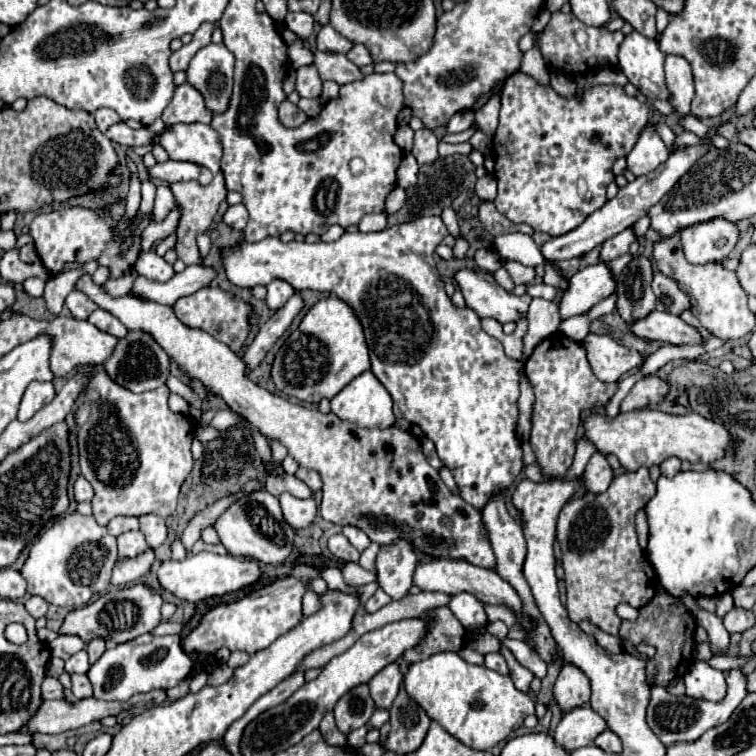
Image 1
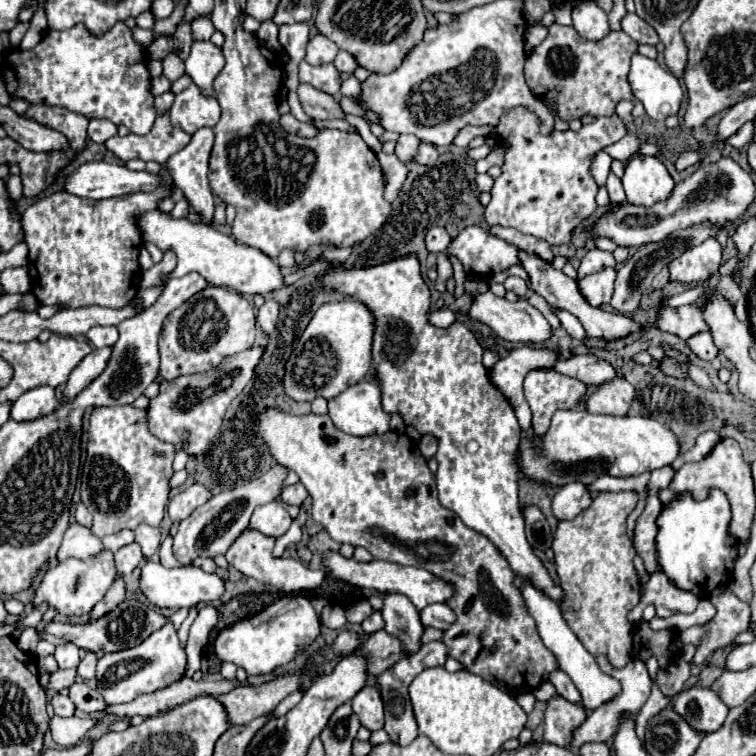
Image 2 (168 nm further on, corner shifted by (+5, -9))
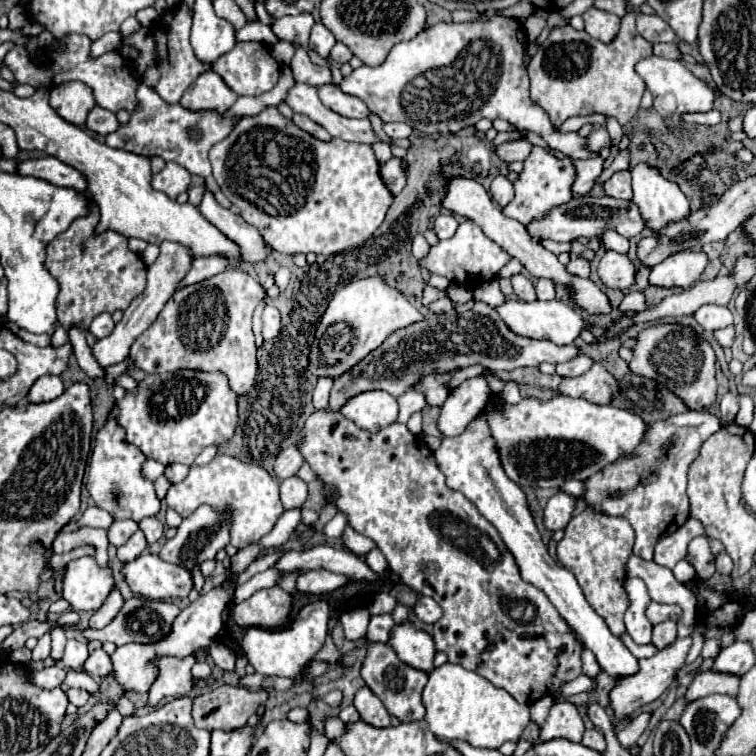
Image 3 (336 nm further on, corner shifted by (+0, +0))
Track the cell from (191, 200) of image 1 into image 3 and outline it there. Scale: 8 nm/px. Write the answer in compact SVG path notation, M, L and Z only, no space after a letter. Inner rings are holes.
M161 242L159 250L161 250L159 258L147 268L147 288L129 304L129 308L123 312L123 320L113 328L113 332L107 338L97 340L97 344L93 346L93 356L99 360L101 368L107 368L109 364L119 364L127 358L133 338L141 336L155 322L157 314L163 310L165 302L173 296L179 282L185 278L185 274L193 264L191 252L179 242Z

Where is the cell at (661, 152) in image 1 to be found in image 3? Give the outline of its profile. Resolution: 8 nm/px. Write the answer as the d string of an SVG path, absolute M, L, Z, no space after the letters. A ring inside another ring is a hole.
M637 164L631 172L633 176L633 202L639 206L639 214L645 222L645 226L651 232L659 232L661 228L665 228L671 222L677 220L685 220L689 218L691 210L689 210L689 202L685 198L685 194L679 190L679 186L667 178L663 178L657 170L653 170L649 164Z

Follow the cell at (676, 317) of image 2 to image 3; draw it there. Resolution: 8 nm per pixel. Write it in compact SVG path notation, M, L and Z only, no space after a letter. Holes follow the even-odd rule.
M717 304L701 306L695 312L695 318L705 330L719 330L719 328L727 328L733 324L733 314L729 312L729 308L717 306Z

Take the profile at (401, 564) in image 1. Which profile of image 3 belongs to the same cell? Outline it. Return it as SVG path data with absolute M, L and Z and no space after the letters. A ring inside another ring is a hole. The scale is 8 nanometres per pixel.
M409 622L393 628L393 638L389 640L393 650L397 652L399 660L415 670L431 672L433 670L433 656L435 656L435 642L423 630L413 628Z

